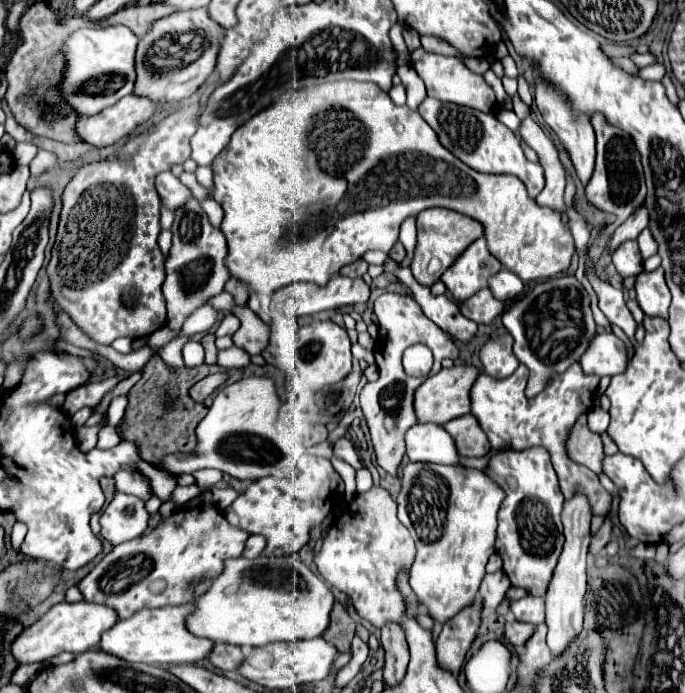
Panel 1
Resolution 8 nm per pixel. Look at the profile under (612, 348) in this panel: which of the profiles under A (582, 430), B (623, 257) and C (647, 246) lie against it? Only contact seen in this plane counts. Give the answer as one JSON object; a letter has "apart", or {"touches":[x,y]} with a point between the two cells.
{"A":"apart","B":"apart","C":"apart"}

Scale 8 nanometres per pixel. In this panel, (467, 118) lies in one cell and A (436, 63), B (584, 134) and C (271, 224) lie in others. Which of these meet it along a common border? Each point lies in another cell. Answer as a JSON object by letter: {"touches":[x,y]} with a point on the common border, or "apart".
{"A":{"touches":[459,104]},"B":"apart","C":{"touches":[467,164]}}

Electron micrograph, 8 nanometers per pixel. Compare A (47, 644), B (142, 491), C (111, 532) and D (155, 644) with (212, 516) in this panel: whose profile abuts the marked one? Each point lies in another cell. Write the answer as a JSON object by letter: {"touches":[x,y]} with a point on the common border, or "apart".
{"A":{"touches":[104,604]},"B":"apart","C":{"touches":[128,540]},"D":{"touches":[156,607]}}

